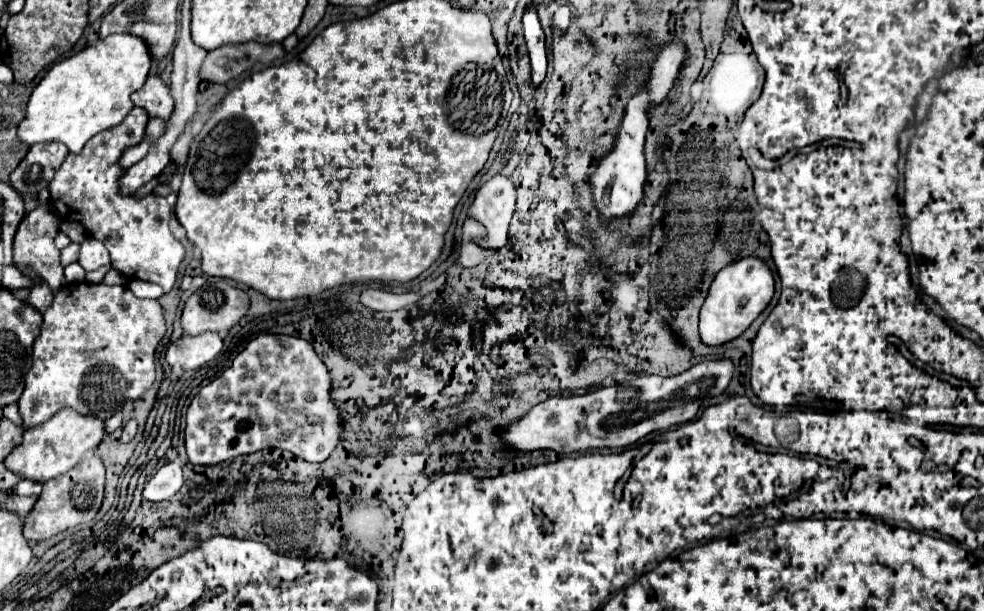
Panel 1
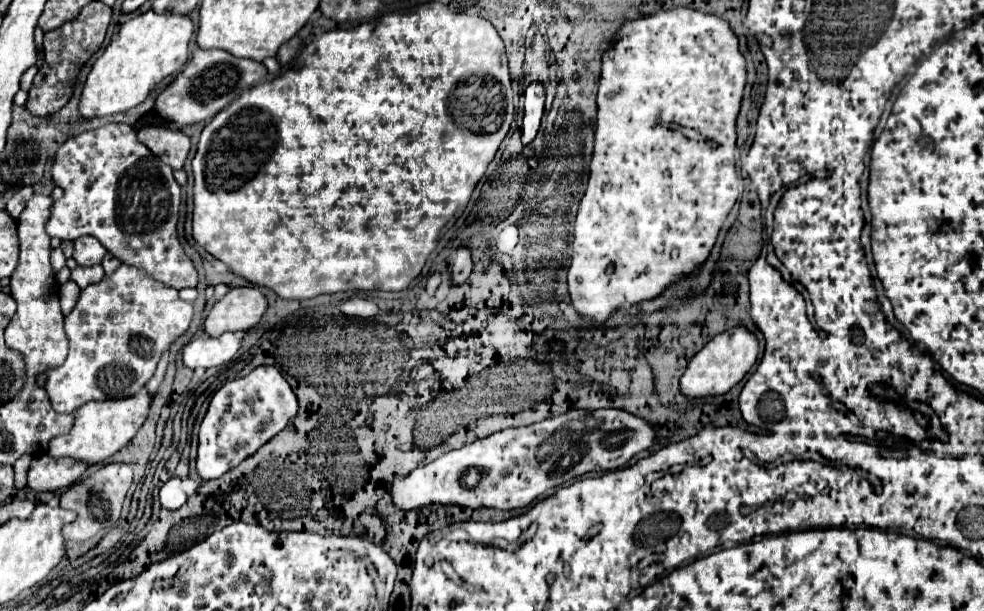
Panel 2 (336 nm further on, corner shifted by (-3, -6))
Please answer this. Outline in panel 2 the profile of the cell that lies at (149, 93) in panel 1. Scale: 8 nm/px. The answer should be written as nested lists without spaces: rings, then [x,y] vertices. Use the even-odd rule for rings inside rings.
[[[143,126],[139,140],[173,170],[181,170],[189,154],[189,138],[177,128],[165,126]]]

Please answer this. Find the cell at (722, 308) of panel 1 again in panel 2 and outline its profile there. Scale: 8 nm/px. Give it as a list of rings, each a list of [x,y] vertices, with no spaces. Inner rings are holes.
[[[735,326],[711,338],[689,362],[685,374],[681,376],[681,392],[689,398],[719,396],[729,392],[755,364],[759,354],[759,340],[745,326]]]

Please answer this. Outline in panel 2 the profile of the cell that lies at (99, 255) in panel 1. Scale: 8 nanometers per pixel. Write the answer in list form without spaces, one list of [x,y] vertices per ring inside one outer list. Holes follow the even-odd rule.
[[[83,236],[79,240],[75,240],[75,252],[73,252],[73,258],[77,260],[79,266],[95,266],[95,264],[101,264],[103,256],[107,254],[105,246],[95,240],[93,236]]]

